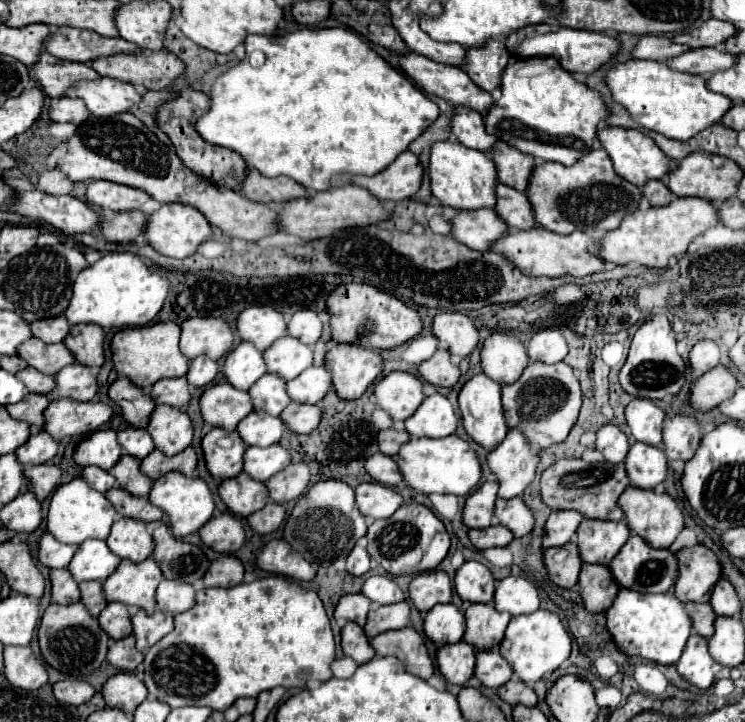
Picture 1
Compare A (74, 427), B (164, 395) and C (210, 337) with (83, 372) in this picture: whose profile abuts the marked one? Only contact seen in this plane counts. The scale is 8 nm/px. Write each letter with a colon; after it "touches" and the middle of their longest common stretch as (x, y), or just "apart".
A: touches (73, 399)
B: apart
C: apart

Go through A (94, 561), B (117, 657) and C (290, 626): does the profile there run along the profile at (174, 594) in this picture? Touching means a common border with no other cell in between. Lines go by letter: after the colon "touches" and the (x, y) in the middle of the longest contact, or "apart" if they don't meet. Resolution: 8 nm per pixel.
A: apart
B: apart
C: touches (191, 606)

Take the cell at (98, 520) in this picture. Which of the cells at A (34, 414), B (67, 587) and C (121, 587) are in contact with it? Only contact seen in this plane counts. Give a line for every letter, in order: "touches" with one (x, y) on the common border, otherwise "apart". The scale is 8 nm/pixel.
A: apart
B: apart
C: apart

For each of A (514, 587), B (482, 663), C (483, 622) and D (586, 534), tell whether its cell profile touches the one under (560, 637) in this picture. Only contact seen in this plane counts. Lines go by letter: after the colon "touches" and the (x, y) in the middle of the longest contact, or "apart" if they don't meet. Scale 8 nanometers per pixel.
A: touches (527, 613)
B: touches (506, 660)
C: touches (504, 631)
D: apart

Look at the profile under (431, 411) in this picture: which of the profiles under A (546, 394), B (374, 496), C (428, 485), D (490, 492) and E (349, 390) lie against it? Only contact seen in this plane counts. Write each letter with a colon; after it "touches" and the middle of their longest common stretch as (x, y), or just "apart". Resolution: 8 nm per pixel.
A: apart
B: apart
C: touches (432, 437)
D: apart
E: apart

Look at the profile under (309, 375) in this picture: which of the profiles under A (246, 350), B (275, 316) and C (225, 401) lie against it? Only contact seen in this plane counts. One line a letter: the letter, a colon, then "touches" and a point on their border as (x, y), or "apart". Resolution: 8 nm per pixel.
A: apart
B: apart
C: apart

